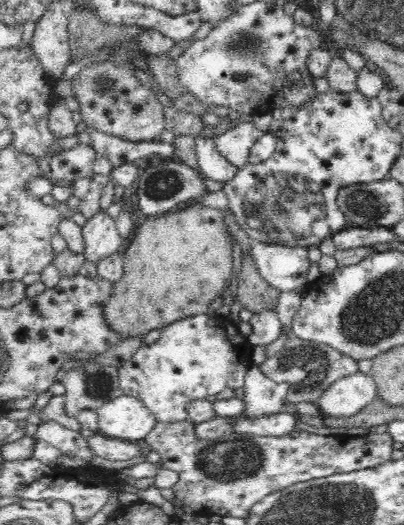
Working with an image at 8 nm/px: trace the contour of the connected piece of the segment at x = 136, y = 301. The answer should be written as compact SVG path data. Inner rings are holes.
M199 199L197 203L190 205L186 209L176 208L159 217L147 217L145 222L138 227L130 245L123 251L122 258L124 261L125 275L114 283L113 293L105 306L107 324L109 324L111 330L115 330L119 336L123 338L137 336L144 337L149 331L153 331L153 329L163 329L165 326L171 325L171 323L175 323L175 321L179 321L179 319L185 319L187 316L207 314L208 309L210 308L209 305L213 303L213 300L216 297L222 297L224 291L229 289L233 275L231 267L233 267L233 241L235 239L225 224L225 210L207 207L202 203L203 200L205 199Z

